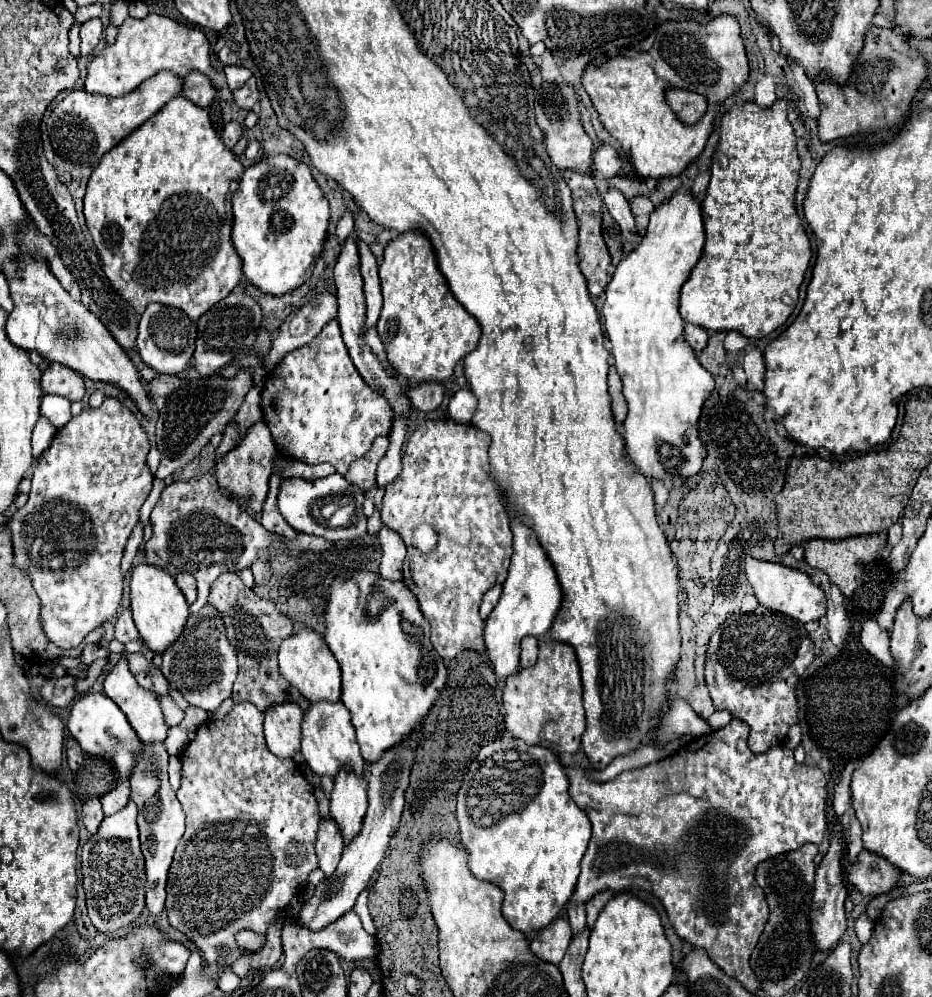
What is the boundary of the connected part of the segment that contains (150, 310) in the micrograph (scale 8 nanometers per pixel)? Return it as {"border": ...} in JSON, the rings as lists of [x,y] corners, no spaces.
{"border":[[[150,303],[144,315],[140,317],[136,347],[138,347],[142,361],[158,373],[178,375],[180,371],[184,371],[192,359],[194,341],[196,341],[196,325],[176,307]]]}

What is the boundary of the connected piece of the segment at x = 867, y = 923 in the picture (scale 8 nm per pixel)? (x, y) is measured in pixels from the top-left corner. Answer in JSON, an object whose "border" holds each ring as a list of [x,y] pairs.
{"border":[[[860,915],[858,919],[856,919],[856,935],[858,935],[858,939],[860,939],[860,943],[864,945],[870,937],[872,937],[872,931],[874,931],[874,923],[868,919],[868,915]]]}

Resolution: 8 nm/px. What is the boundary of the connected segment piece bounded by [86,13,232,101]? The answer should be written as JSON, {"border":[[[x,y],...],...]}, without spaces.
{"border":[[[150,13],[144,19],[132,19],[128,17],[120,29],[116,43],[108,49],[102,49],[98,55],[92,57],[88,65],[88,75],[86,75],[86,91],[106,95],[106,97],[118,97],[126,95],[132,89],[136,89],[144,79],[156,75],[162,69],[168,69],[176,73],[178,77],[186,77],[190,71],[200,71],[208,75],[214,83],[214,87],[222,89],[222,95],[226,101],[232,101],[232,93],[226,87],[224,75],[218,75],[208,59],[210,45],[206,35],[196,29],[196,27],[186,27],[180,25],[168,17]]]}

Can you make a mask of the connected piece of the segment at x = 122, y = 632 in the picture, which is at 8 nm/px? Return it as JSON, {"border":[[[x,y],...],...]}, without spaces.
{"border":[[[124,609],[124,611],[118,615],[118,621],[116,621],[116,639],[118,639],[120,643],[140,641],[140,635],[138,635],[138,629],[136,629],[136,625],[134,625],[134,619],[132,619],[130,609]]]}

